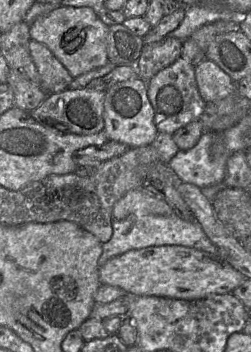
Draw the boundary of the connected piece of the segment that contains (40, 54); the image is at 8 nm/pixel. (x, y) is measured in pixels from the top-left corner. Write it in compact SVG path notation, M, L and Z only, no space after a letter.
M33 39L29 42L31 57L41 78L41 88L47 93L69 89L73 77L47 46Z

